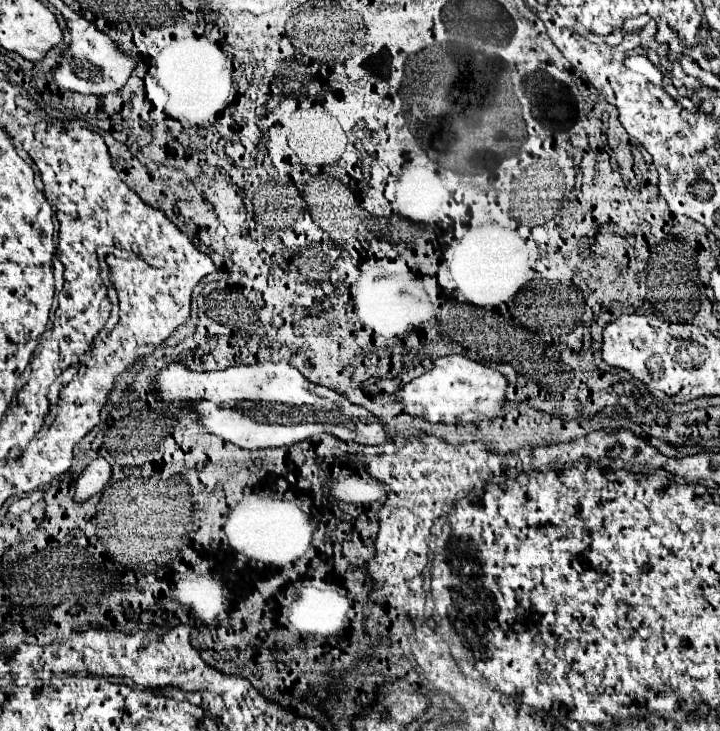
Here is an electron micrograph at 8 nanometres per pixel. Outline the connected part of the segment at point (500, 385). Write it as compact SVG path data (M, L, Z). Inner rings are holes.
M444 355L436 359L428 373L394 391L394 397L408 415L430 423L478 423L500 413L506 385L506 377L500 371L488 369L464 355Z

